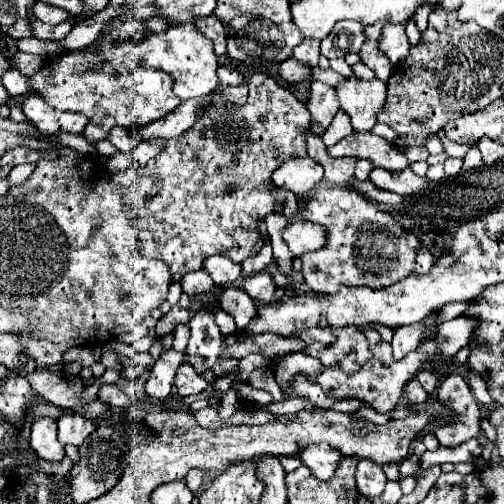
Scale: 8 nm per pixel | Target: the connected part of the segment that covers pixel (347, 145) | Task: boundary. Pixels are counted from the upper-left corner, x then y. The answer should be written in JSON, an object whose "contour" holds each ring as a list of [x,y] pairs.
{"contour":[[[373,132],[349,134],[347,138],[329,146],[329,156],[333,158],[341,158],[341,156],[371,158],[377,168],[387,168],[387,170],[403,170],[411,164],[393,144],[389,144],[381,136],[375,136]]]}

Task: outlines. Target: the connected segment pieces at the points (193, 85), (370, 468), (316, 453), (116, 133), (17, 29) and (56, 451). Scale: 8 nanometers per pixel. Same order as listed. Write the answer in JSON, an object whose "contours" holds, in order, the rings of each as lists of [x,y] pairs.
{"contours":[[[[175,24],[163,34],[149,34],[141,42],[141,64],[147,68],[159,68],[172,79],[172,90],[181,100],[199,98],[211,94],[217,84],[217,54],[213,52],[213,42],[205,38],[193,24]]],[[[359,460],[355,480],[357,480],[357,490],[367,498],[379,496],[385,488],[385,482],[387,482],[381,466],[371,460]]],[[[309,444],[307,448],[301,448],[297,456],[319,480],[329,480],[343,458],[337,450],[329,448],[329,444]]],[[[115,126],[111,132],[109,132],[109,142],[117,148],[117,150],[121,150],[121,152],[131,152],[133,150],[133,144],[131,144],[131,138],[129,138],[129,134],[127,134],[127,130],[125,128],[119,128],[119,126]]],[[[19,20],[15,26],[7,28],[5,34],[11,36],[11,38],[15,38],[15,40],[21,40],[21,38],[29,38],[29,36],[33,36],[33,30],[31,30],[31,24],[29,24],[27,20]]],[[[39,418],[31,426],[31,448],[47,462],[61,462],[65,458],[63,444],[57,440],[57,420]]]]}

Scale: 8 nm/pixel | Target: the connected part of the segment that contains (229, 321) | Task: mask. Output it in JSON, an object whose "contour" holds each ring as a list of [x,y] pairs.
{"contour":[[[217,310],[217,326],[219,326],[223,336],[228,336],[236,332],[236,324],[233,317],[223,310]]]}

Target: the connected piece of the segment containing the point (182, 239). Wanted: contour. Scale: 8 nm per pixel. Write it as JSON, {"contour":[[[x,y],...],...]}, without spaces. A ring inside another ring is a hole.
{"contour":[[[229,66],[219,68],[219,78],[221,84],[215,90],[213,104],[205,110],[199,122],[195,122],[195,126],[183,132],[183,136],[167,140],[163,152],[151,158],[143,168],[129,168],[111,176],[111,182],[123,190],[125,212],[135,226],[135,246],[139,246],[139,252],[145,258],[163,260],[173,274],[193,272],[201,268],[201,262],[207,256],[213,254],[223,254],[233,262],[243,262],[245,258],[257,254],[263,248],[263,238],[255,228],[257,220],[275,210],[283,210],[283,206],[271,194],[275,188],[271,174],[287,158],[307,156],[305,130],[309,128],[311,116],[305,104],[299,102],[289,88],[283,88],[283,82],[267,74],[253,74],[245,78]],[[241,82],[247,82],[249,88],[247,104],[235,106],[225,102],[221,90]]]}

